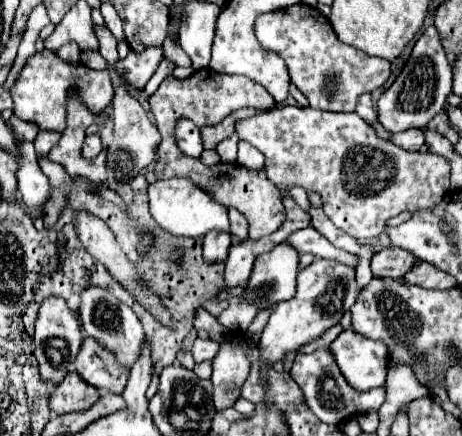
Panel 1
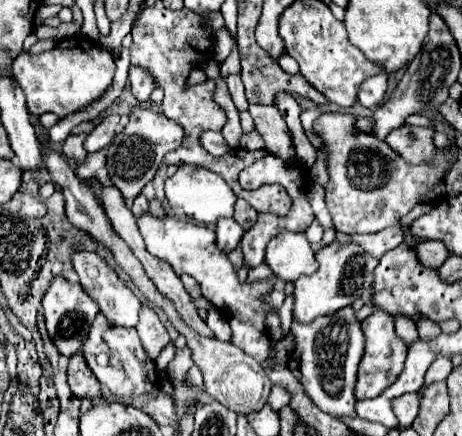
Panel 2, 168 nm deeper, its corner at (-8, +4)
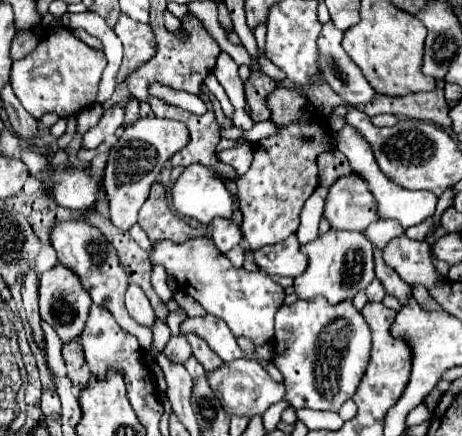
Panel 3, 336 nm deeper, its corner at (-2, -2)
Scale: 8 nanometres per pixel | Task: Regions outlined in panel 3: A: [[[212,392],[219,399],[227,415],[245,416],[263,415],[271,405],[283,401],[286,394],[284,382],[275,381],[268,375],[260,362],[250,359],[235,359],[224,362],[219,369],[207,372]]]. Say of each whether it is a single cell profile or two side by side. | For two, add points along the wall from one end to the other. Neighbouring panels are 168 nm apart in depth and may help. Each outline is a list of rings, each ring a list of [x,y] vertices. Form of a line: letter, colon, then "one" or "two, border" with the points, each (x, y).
A: one

